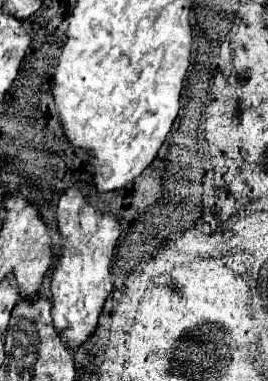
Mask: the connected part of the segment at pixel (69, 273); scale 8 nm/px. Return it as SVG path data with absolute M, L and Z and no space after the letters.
M78 185L70 187L66 195L60 197L56 217L62 241L50 281L52 317L54 327L62 335L62 341L66 343L66 349L74 351L82 347L94 333L104 301L112 291L110 261L114 255L116 241L120 237L120 223L116 217L102 215L96 209L92 209L86 203L84 195L80 193Z

